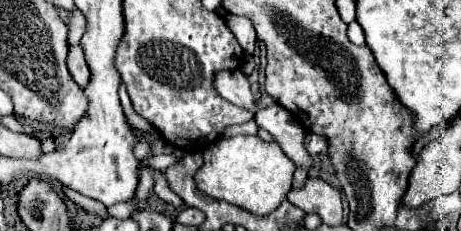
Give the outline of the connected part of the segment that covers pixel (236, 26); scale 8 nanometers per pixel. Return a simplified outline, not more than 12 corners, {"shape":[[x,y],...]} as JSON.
{"shape":[[227,16],[227,26],[247,54],[255,50],[255,28],[249,18]]}

